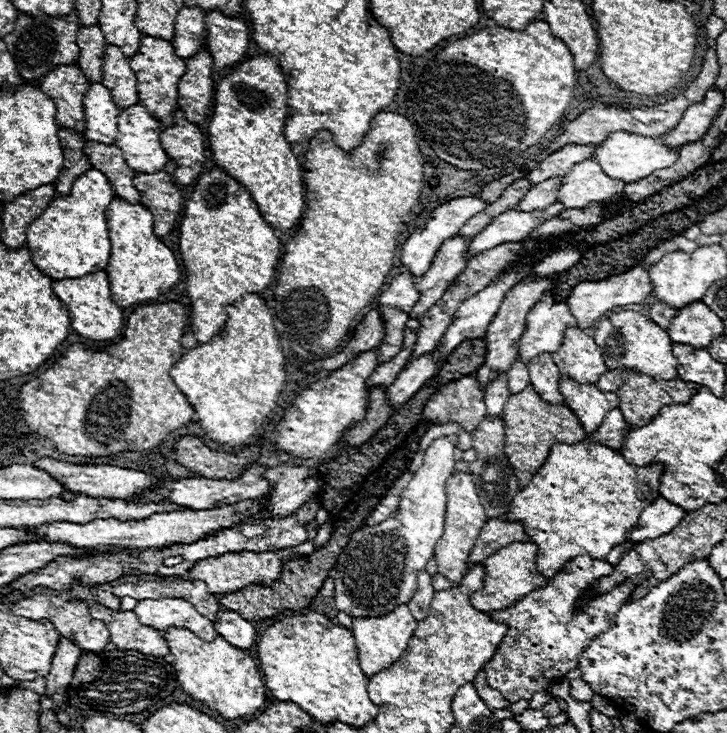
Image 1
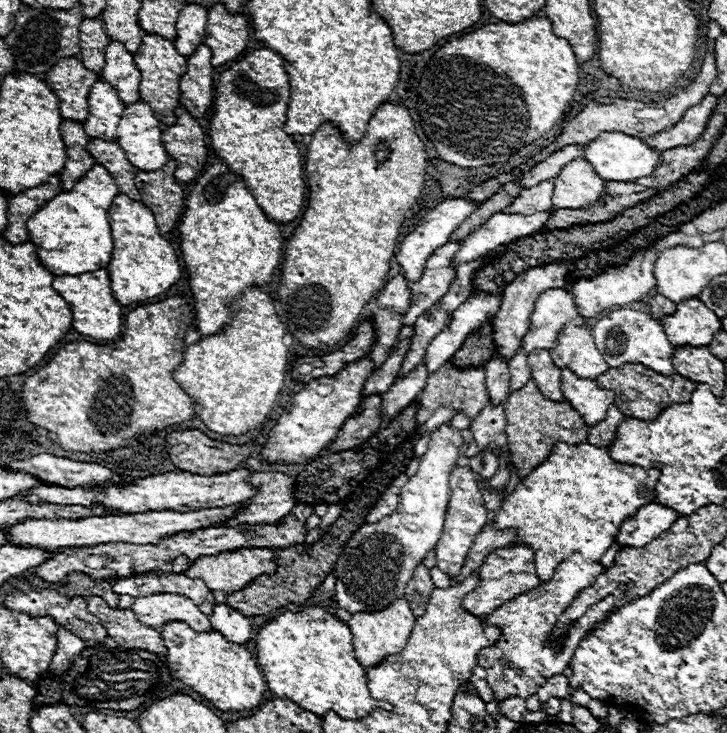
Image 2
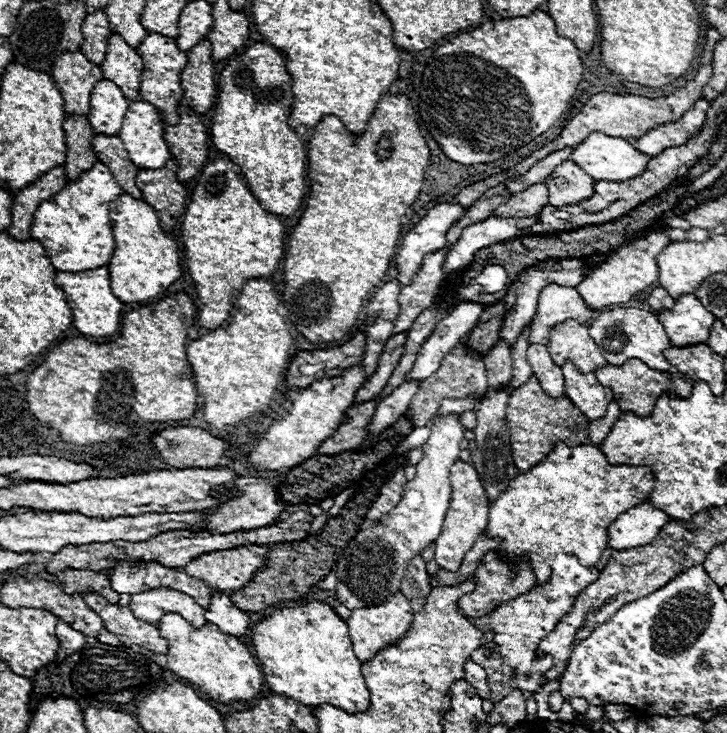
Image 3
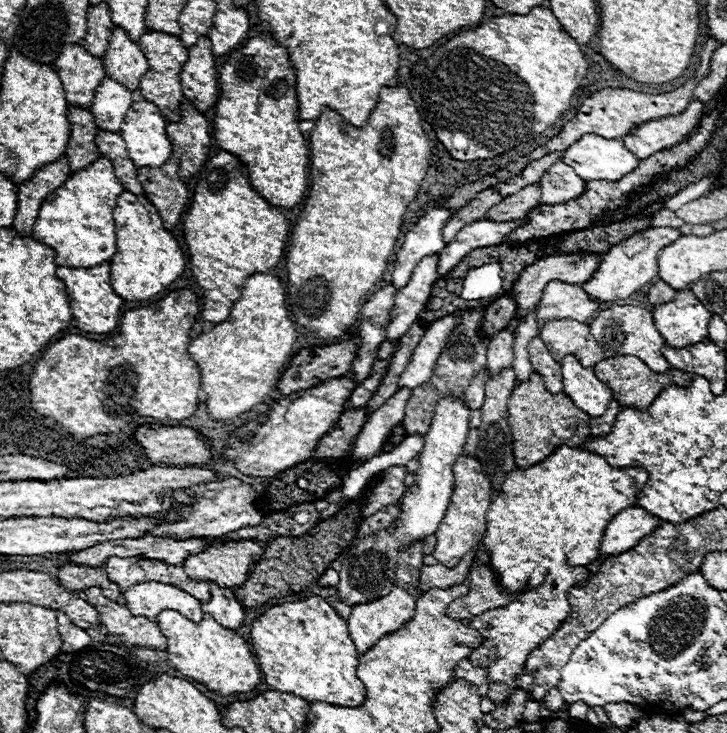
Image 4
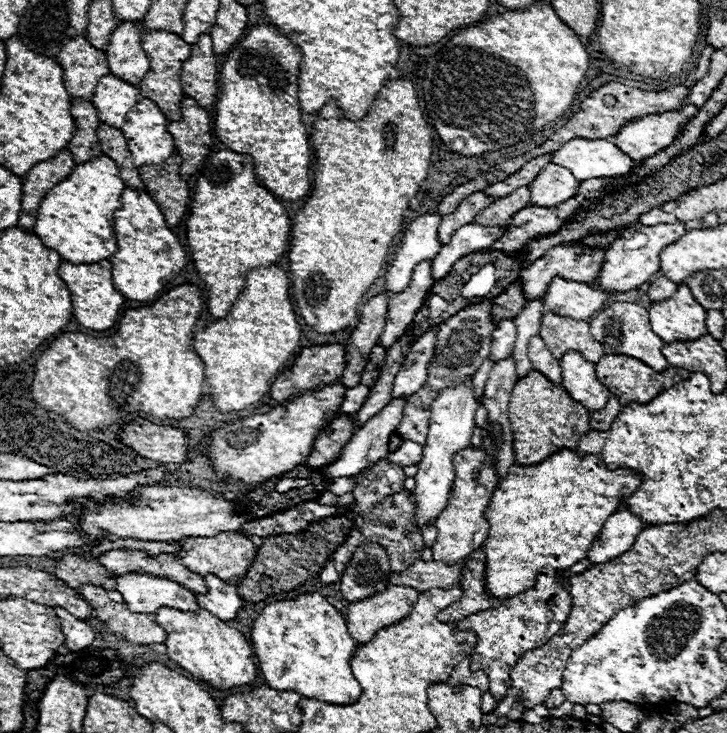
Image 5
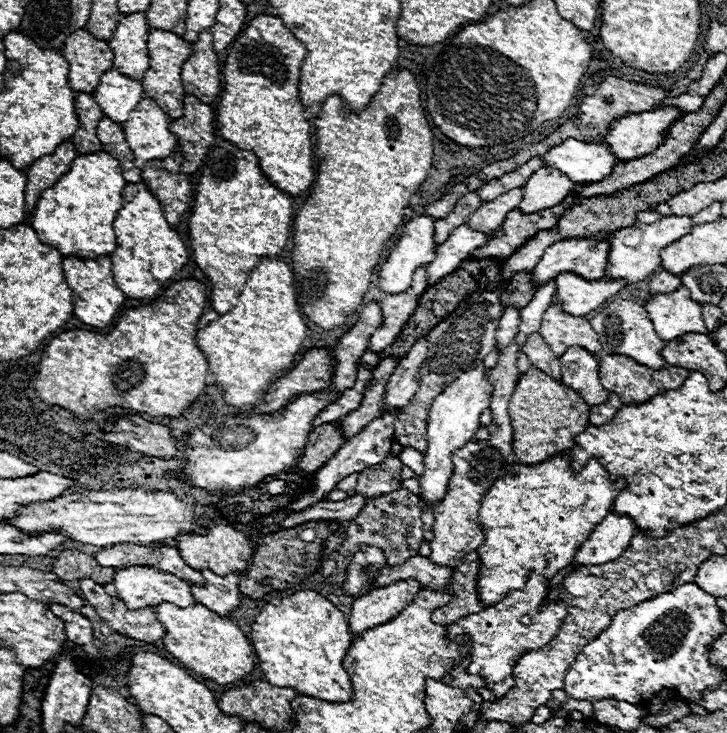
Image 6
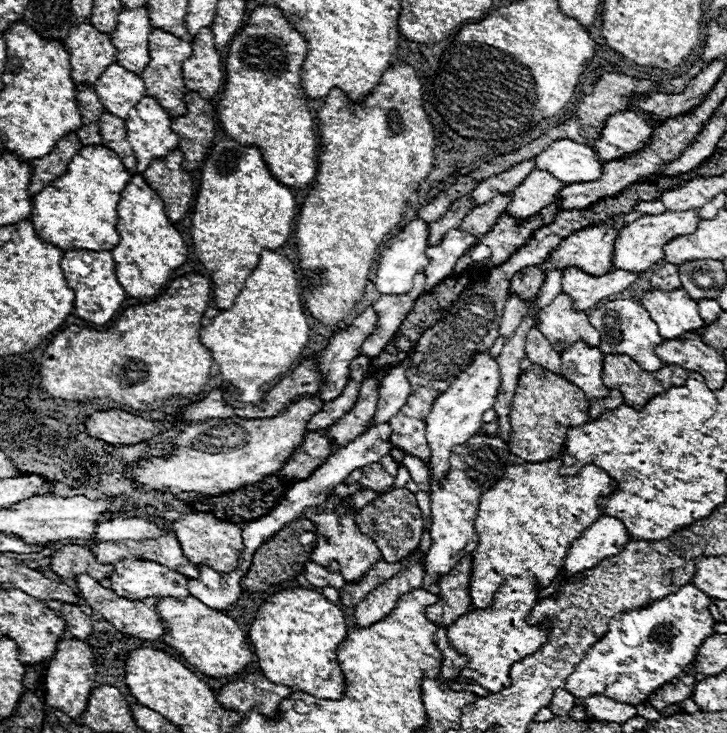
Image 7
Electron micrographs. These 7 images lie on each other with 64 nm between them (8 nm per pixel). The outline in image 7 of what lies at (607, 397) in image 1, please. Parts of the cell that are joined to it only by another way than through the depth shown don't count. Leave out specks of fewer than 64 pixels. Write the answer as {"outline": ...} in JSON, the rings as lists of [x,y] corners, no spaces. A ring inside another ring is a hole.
{"outline":[[[574,342],[566,350],[560,352],[562,356],[562,376],[582,388],[588,400],[606,398],[608,388],[602,382],[602,366],[604,354],[600,346],[588,346],[586,342]]]}

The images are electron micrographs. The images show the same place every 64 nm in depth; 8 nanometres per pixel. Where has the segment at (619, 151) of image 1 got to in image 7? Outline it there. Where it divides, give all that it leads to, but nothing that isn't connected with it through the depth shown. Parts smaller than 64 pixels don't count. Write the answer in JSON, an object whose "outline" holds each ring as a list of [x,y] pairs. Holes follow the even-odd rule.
{"outline":[[[568,138],[552,142],[536,158],[536,170],[550,172],[564,184],[592,182],[602,174],[602,162],[594,156],[594,150],[586,144],[572,142]]]}

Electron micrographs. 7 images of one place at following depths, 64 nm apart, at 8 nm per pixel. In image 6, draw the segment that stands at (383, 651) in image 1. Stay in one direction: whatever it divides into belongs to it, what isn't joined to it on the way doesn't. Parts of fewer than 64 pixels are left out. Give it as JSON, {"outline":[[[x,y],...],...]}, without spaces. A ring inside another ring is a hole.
{"outline":[[[414,578],[392,582],[384,588],[376,588],[352,604],[348,626],[354,634],[360,634],[368,628],[392,620],[410,600],[414,600],[420,590],[420,582]]]}

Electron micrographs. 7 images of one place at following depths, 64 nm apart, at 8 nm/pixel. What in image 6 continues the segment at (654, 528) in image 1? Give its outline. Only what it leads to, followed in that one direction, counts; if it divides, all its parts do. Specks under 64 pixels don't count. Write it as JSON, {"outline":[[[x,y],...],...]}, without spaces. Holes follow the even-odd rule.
{"outline":[[[608,514],[592,534],[582,542],[572,558],[572,566],[594,566],[616,560],[630,544],[634,532],[634,522],[626,516]]]}

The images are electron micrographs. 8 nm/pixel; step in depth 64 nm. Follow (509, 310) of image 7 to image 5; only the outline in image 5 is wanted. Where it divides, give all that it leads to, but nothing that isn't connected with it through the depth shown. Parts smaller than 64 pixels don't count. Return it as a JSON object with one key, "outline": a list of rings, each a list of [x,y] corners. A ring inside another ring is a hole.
{"outline":[[[514,318],[500,320],[498,326],[496,326],[496,330],[492,332],[490,358],[494,362],[498,362],[502,358],[508,358],[512,354],[514,342],[516,342],[516,324],[514,324]]]}

